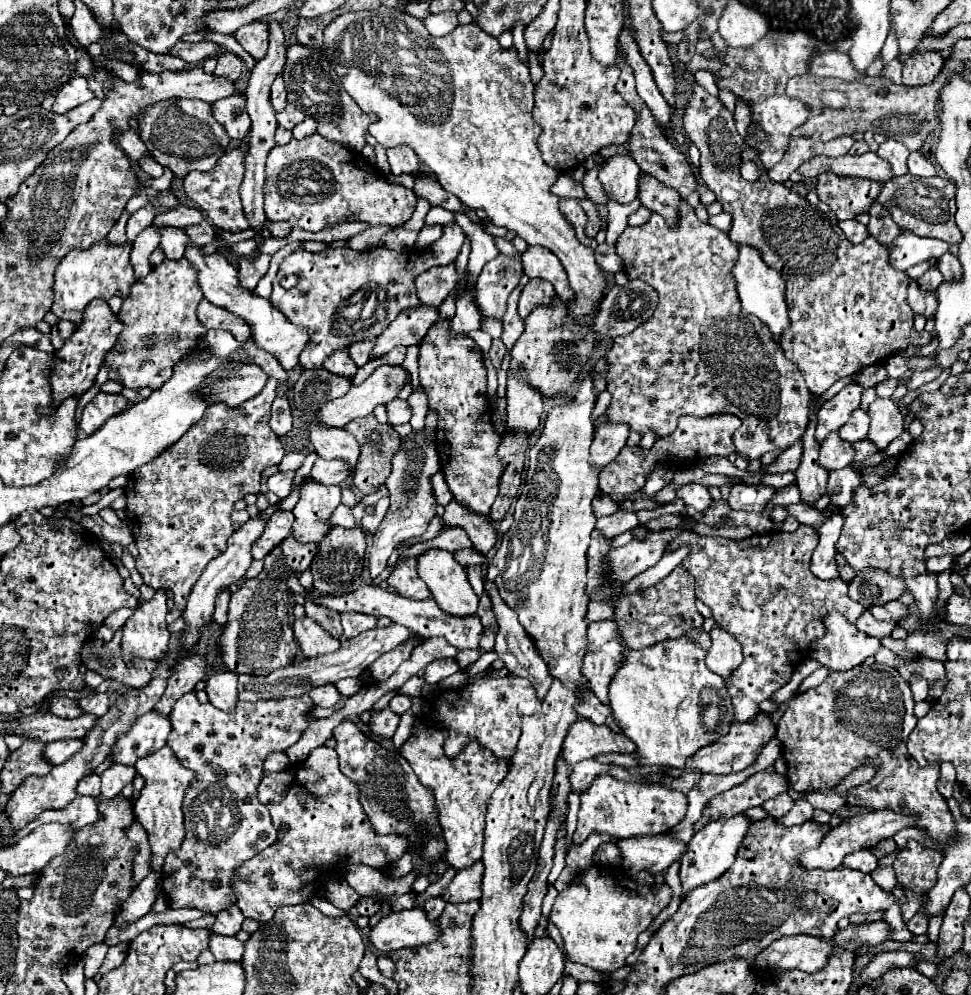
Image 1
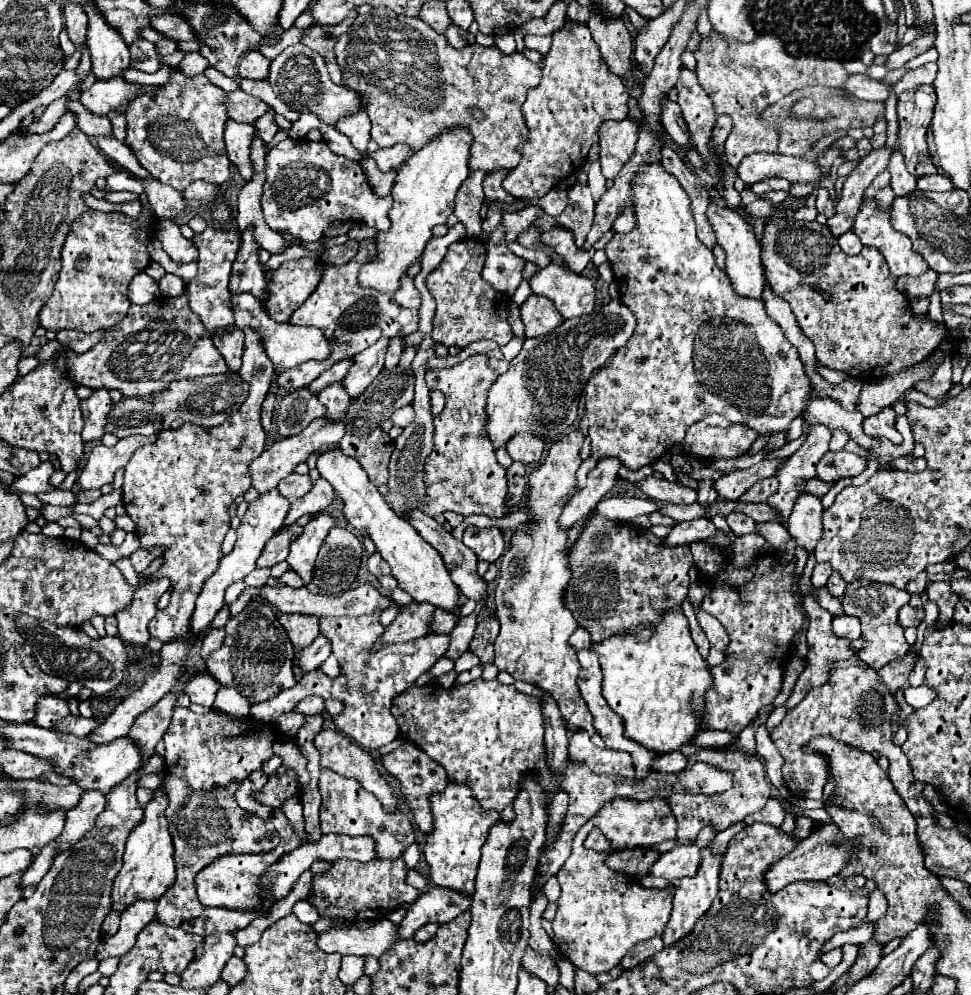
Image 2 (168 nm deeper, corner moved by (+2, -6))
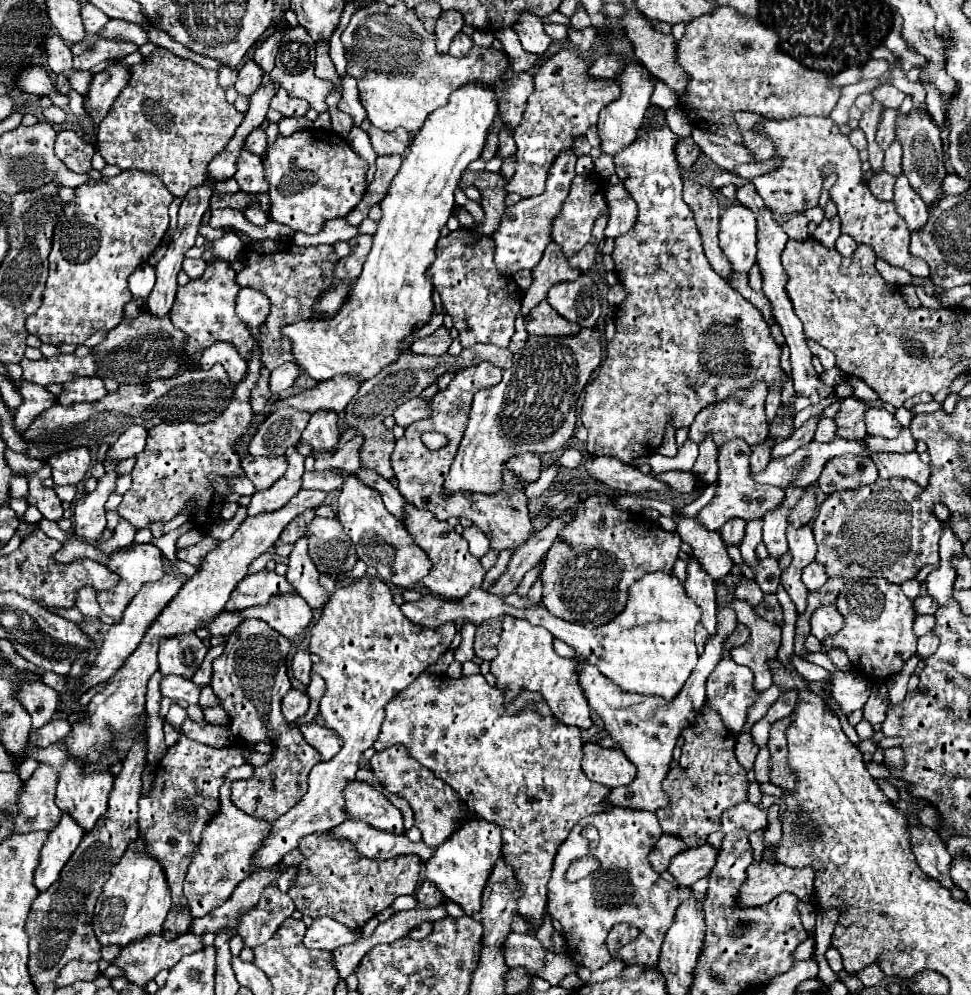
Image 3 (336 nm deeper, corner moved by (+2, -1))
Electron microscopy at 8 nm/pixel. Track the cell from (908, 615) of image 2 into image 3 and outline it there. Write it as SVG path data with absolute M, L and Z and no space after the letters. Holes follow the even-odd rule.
M925 595L925 597L917 597L915 599L915 611L919 613L919 615L933 615L935 611L937 611L937 601L933 601L933 597L929 597L929 595Z

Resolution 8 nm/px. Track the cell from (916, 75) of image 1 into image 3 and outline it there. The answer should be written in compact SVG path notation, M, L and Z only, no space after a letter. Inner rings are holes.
M911 111L909 115L897 117L897 137L903 145L903 175L909 179L909 185L923 197L927 207L933 207L945 193L941 189L941 181L945 179L945 159L943 159L943 143L939 137L939 127L933 123L929 113Z

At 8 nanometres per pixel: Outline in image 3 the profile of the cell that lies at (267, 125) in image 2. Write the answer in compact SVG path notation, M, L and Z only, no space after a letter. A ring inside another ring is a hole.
M259 127L255 131L251 131L247 141L245 141L245 149L255 153L255 155L263 155L265 149L267 149L267 135L265 135L265 131L259 129Z

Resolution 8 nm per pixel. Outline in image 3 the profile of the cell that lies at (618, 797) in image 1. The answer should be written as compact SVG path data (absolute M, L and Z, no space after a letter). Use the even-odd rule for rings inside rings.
M611 809L581 819L581 823L577 823L569 837L561 843L561 849L557 849L557 857L553 859L553 873L549 879L547 911L561 923L563 937L571 949L569 955L577 965L595 971L609 963L613 955L607 951L605 937L613 925L629 923L639 929L639 937L627 943L617 953L617 959L625 965L643 965L647 969L657 967L665 933L673 925L675 911L681 905L677 887L673 883L665 883L665 879L661 879L661 875L647 859L661 835L663 831L655 813ZM585 825L593 825L601 835L601 841L595 849L589 849L587 841L581 837L581 829ZM583 855L593 855L601 867L589 877L577 883L569 883L565 879L565 871L573 859Z

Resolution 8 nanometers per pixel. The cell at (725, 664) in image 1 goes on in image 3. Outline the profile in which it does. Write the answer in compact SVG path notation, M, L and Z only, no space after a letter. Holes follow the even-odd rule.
M689 555L689 557L691 559L687 561L685 593L689 597L693 597L695 603L701 607L701 611L703 611L701 621L703 621L705 629L709 631L709 635L715 635L715 629L717 629L717 619L715 619L717 599L715 599L713 577L709 577L709 573L705 573L705 569L701 569L699 561L693 555Z

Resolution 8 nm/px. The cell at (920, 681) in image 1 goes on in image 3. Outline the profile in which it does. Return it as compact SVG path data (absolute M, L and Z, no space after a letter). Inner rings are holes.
M927 633L923 637L919 637L919 645L917 645L917 653L921 657L929 657L937 651L937 645L939 645L939 639L933 635L933 633Z

